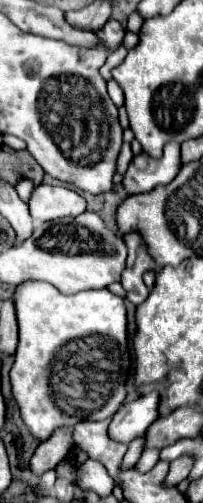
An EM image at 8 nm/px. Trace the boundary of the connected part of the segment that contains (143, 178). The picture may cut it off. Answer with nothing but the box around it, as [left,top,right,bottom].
[123,143,179,195]

